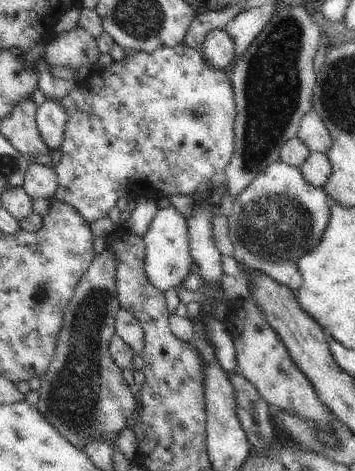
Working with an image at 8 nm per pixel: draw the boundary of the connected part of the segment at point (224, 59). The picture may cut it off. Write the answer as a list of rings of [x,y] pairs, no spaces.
[[[213,29],[204,38],[202,54],[205,60],[218,69],[226,69],[235,61],[233,37],[225,29]]]

